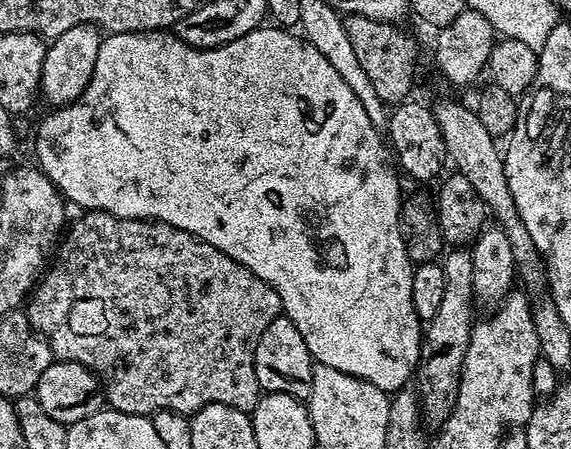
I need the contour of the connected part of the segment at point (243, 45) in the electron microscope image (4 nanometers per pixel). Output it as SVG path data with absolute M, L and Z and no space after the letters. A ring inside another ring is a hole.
M283 27L267 28L254 29L249 31L249 35L241 35L241 39L233 39L233 43L225 43L212 49L194 49L189 47L171 31L112 33L104 36L101 43L101 51L97 51L97 67L93 67L93 75L89 79L83 94L69 105L52 108L50 110L51 114L40 123L39 130L35 133L35 157L39 160L36 161L38 168L42 169L43 174L56 185L59 192L63 194L70 204L72 201L73 204L80 205L80 210L111 213L115 217L133 219L134 221L164 221L167 225L177 227L181 231L189 231L194 237L200 237L205 243L217 247L217 251L225 251L225 255L229 255L229 259L241 263L246 269L253 271L255 277L259 277L266 285L271 285L273 291L277 291L282 312L291 320L293 327L297 327L297 331L301 331L301 339L305 339L305 347L309 347L312 358L322 368L345 371L349 375L365 379L367 384L377 387L388 395L394 394L404 388L410 382L407 380L410 377L412 380L413 374L418 370L419 349L423 346L423 334L425 332L417 311L413 307L413 263L407 254L407 239L401 216L404 198L402 196L399 197L400 174L397 172L396 162L393 160L393 154L384 134L377 127L373 127L373 123L369 123L369 115L365 115L365 107L361 107L361 99L357 99L357 95L353 95L353 90L345 84L345 79L341 79L341 75L337 75L336 69L329 64L329 59L325 59L325 55L321 55L321 51L317 51L317 47L310 45L302 36L296 35L294 37L291 34L294 32L288 31Z

